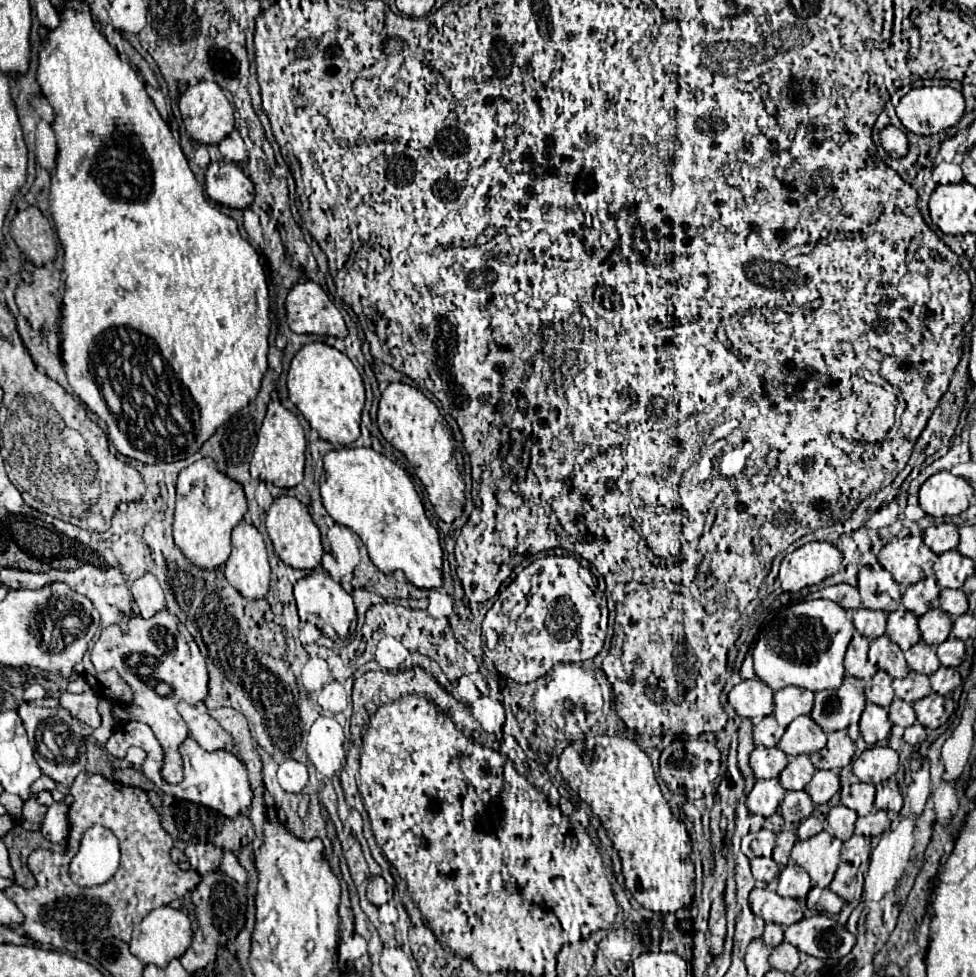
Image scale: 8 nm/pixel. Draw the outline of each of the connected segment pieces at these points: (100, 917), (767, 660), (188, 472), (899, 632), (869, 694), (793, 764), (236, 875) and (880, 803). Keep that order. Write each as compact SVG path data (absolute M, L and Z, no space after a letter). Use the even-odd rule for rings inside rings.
M80 774L72 784L70 794L74 796L74 802L68 810L70 836L66 852L52 852L42 848L34 850L28 856L28 866L36 876L36 888L26 890L14 884L6 888L4 894L24 914L22 928L34 942L52 944L54 948L68 952L88 950L94 940L104 940L110 936L130 942L132 928L148 912L158 906L166 906L194 890L200 882L200 874L194 870L184 872L172 862L172 838L162 828L160 816L148 802L146 790L124 786L98 774ZM94 824L112 830L120 842L122 856L116 874L108 882L92 888L82 888L70 880L68 864L78 852L82 834Z
M810 600L810 602L784 606L772 616L770 622L764 624L764 628L758 634L758 640L752 652L754 672L774 692L786 686L798 686L798 688L806 688L812 692L834 690L844 680L842 662L844 662L844 652L852 640L852 634L854 634L854 624L846 618L844 608L832 600Z
M202 458L184 468L176 480L176 512L174 512L174 542L196 566L218 568L230 556L232 528L246 514L244 488L220 474L216 462Z
M900 606L888 616L886 636L906 652L910 646L914 646L920 640L918 618L912 612L908 612L904 606Z
M878 670L874 674L874 678L870 682L866 682L866 688L864 688L864 694L870 702L882 706L882 708L888 708L892 698L894 698L894 690L892 690L892 678L884 672L884 670Z
M800 754L800 756L794 756L790 758L788 766L780 772L780 784L784 790L804 790L808 786L808 782L812 780L814 776L814 766L810 762L810 756L808 754Z
M224 852L222 860L220 860L220 872L222 874L228 874L230 878L234 878L236 882L240 884L246 884L248 882L248 874L246 870L238 864L238 858L234 852Z
M888 778L880 784L876 784L876 802L874 802L874 806L878 810L892 810L896 814L902 810L902 794L900 794L900 788L898 788L894 778Z

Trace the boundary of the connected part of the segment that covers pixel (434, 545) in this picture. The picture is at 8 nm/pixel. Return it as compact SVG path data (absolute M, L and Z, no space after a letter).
M336 448L324 456L320 492L328 514L360 536L378 570L384 574L402 570L406 582L422 590L442 586L440 536L426 518L422 500L406 470L372 448Z

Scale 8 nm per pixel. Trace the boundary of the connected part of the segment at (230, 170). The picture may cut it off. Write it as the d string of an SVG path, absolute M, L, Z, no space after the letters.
M210 162L206 170L206 192L210 200L246 210L254 200L254 184L234 162Z

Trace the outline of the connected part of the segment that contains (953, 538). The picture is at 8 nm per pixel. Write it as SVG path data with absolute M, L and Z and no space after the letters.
M940 522L924 530L924 542L934 554L954 550L958 546L958 528L950 522Z

